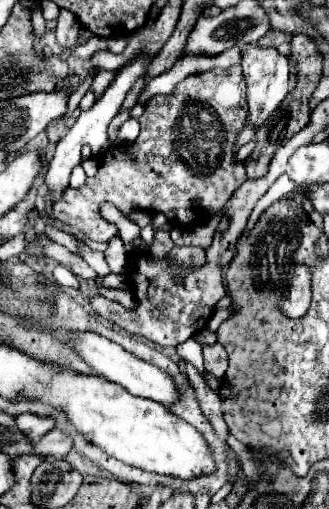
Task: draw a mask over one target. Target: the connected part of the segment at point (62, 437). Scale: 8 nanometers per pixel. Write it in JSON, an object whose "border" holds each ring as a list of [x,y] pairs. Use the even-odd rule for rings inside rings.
{"border":[[[53,428],[51,432],[47,432],[35,444],[37,454],[55,456],[55,458],[63,458],[71,448],[73,448],[73,438],[69,434],[65,434],[63,430],[59,430],[59,428]]]}

